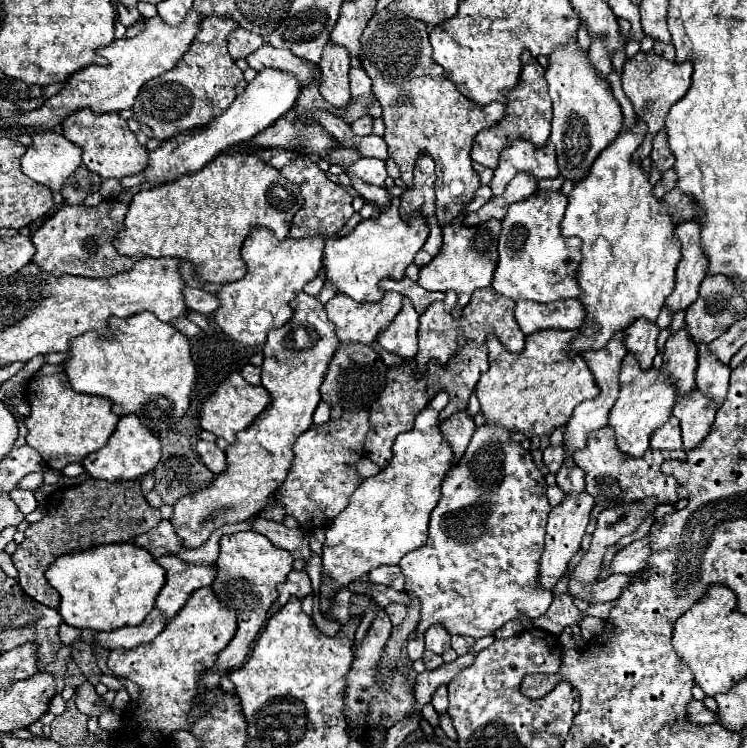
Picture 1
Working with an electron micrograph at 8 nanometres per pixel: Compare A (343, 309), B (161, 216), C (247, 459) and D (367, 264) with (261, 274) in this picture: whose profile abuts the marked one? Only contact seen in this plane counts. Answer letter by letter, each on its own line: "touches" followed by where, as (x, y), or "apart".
A: apart
B: touches (241, 247)
C: touches (287, 321)
D: touches (323, 251)

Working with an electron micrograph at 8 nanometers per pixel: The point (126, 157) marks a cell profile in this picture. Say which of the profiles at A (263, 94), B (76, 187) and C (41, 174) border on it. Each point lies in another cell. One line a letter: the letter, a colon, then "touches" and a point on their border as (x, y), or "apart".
A: touches (148, 162)
B: touches (91, 170)
C: touches (74, 143)

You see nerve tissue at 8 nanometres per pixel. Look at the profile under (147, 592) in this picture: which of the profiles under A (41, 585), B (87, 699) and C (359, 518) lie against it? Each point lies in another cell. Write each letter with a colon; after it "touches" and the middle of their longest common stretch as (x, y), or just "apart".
A: touches (70, 552)
B: apart
C: apart

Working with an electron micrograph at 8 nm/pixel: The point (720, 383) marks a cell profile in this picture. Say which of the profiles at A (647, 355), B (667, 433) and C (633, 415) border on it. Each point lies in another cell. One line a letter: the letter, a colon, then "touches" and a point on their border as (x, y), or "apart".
A: apart
B: apart
C: apart

